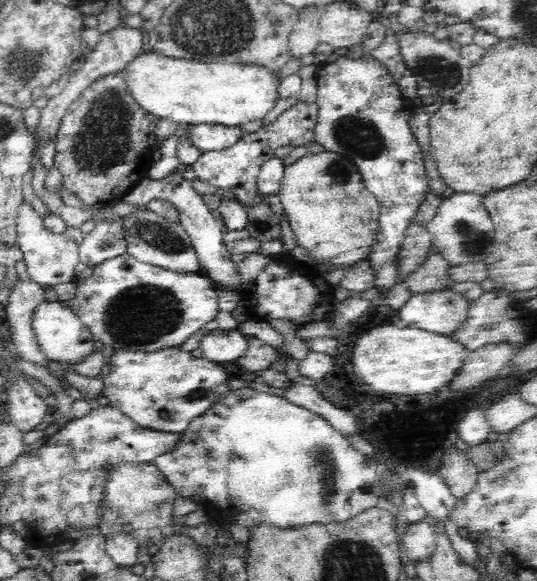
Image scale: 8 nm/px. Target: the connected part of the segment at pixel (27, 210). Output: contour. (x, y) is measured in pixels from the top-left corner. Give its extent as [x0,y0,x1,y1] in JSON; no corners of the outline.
[17,202,79,286]

